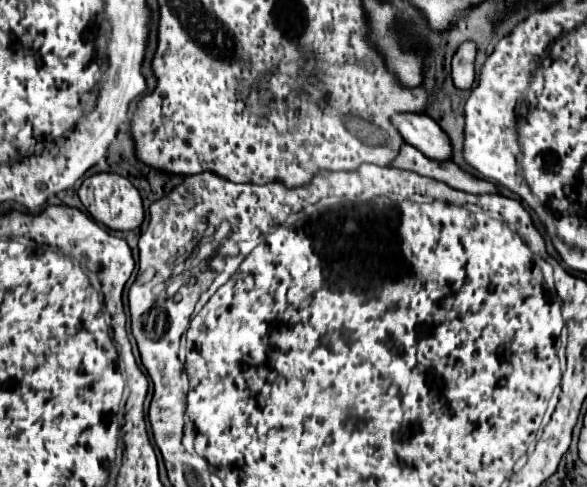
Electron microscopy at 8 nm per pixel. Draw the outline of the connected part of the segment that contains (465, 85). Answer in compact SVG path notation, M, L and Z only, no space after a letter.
M464 42L454 58L452 58L452 80L460 90L470 90L474 86L474 58L476 58L476 42Z

